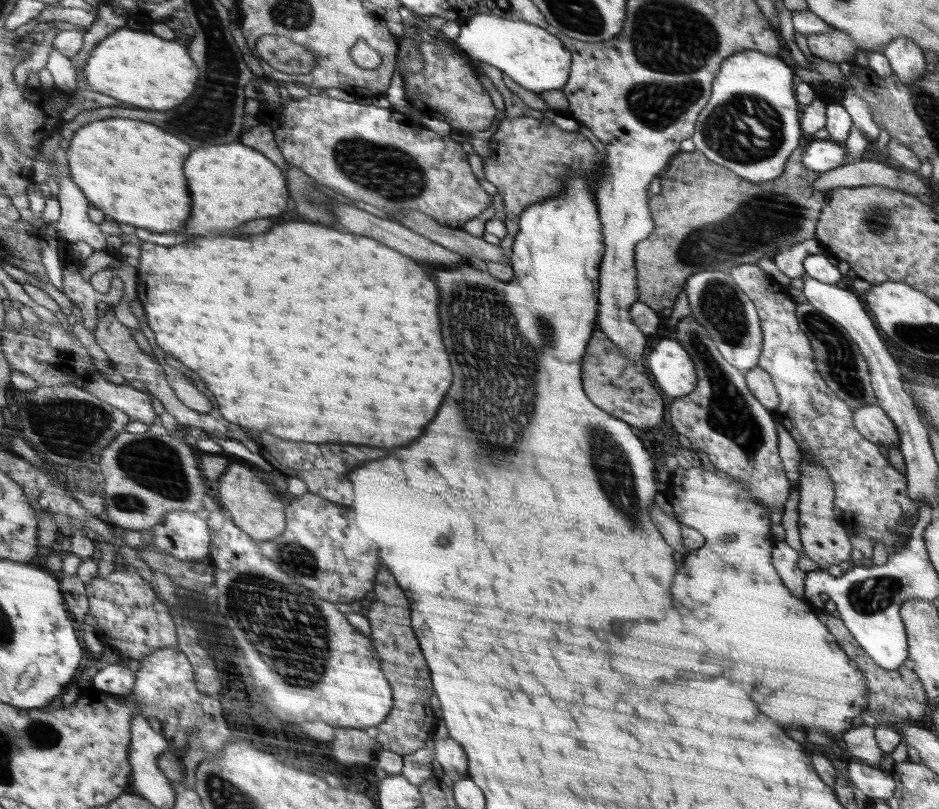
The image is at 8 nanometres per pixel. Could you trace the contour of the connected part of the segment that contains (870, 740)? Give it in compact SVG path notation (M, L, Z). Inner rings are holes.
M859 725L842 736L843 744L847 746L849 757L860 760L867 765L880 769L882 750L875 739L875 727Z

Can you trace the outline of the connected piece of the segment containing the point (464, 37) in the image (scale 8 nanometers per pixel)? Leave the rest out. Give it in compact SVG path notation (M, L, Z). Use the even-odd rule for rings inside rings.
M484 12L460 22L456 45L472 58L487 62L520 84L522 88L541 94L545 90L561 89L569 82L571 74L570 50L540 25L524 20L508 20Z

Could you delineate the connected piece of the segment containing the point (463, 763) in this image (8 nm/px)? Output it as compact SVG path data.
M436 738L434 758L442 765L443 773L451 778L453 782L464 780L467 771L467 754L459 742L448 738Z

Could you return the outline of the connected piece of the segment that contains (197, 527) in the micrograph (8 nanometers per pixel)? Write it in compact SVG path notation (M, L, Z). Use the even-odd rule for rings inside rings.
M175 510L158 526L142 531L143 540L185 561L202 561L210 556L212 534L208 512Z

